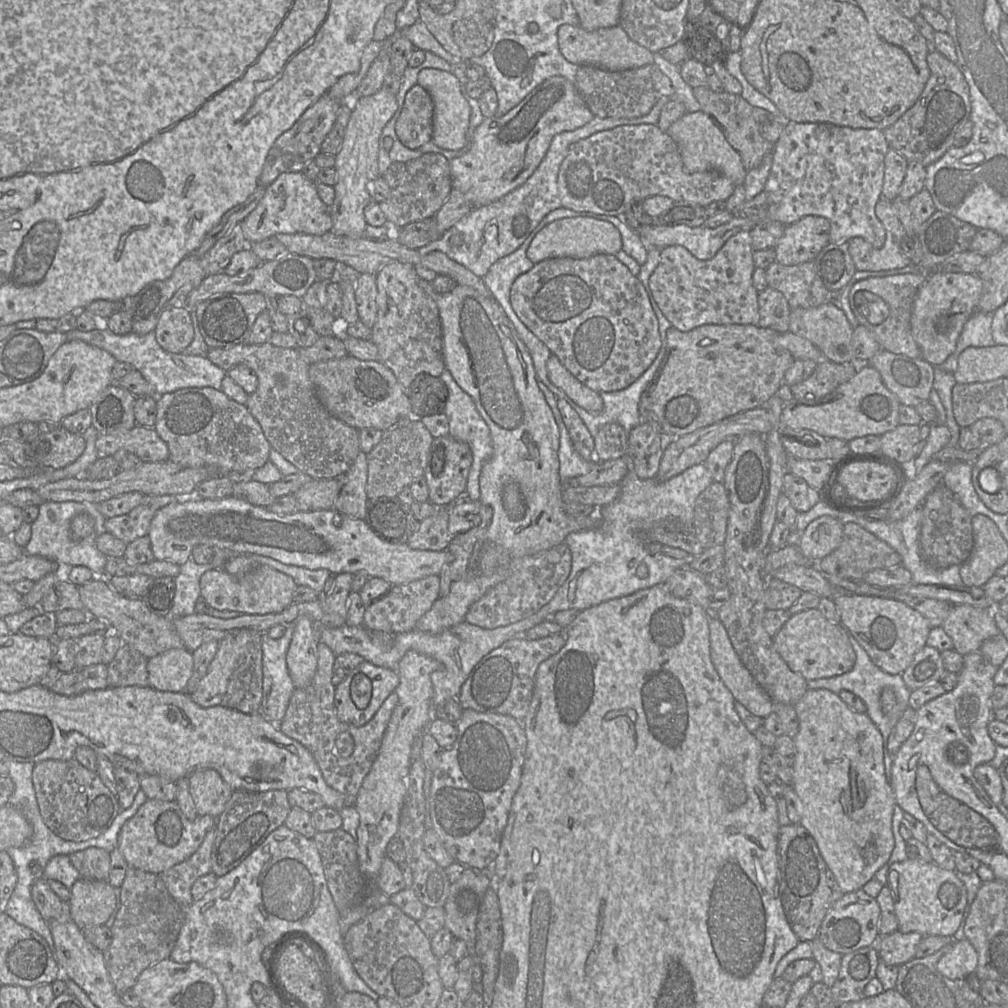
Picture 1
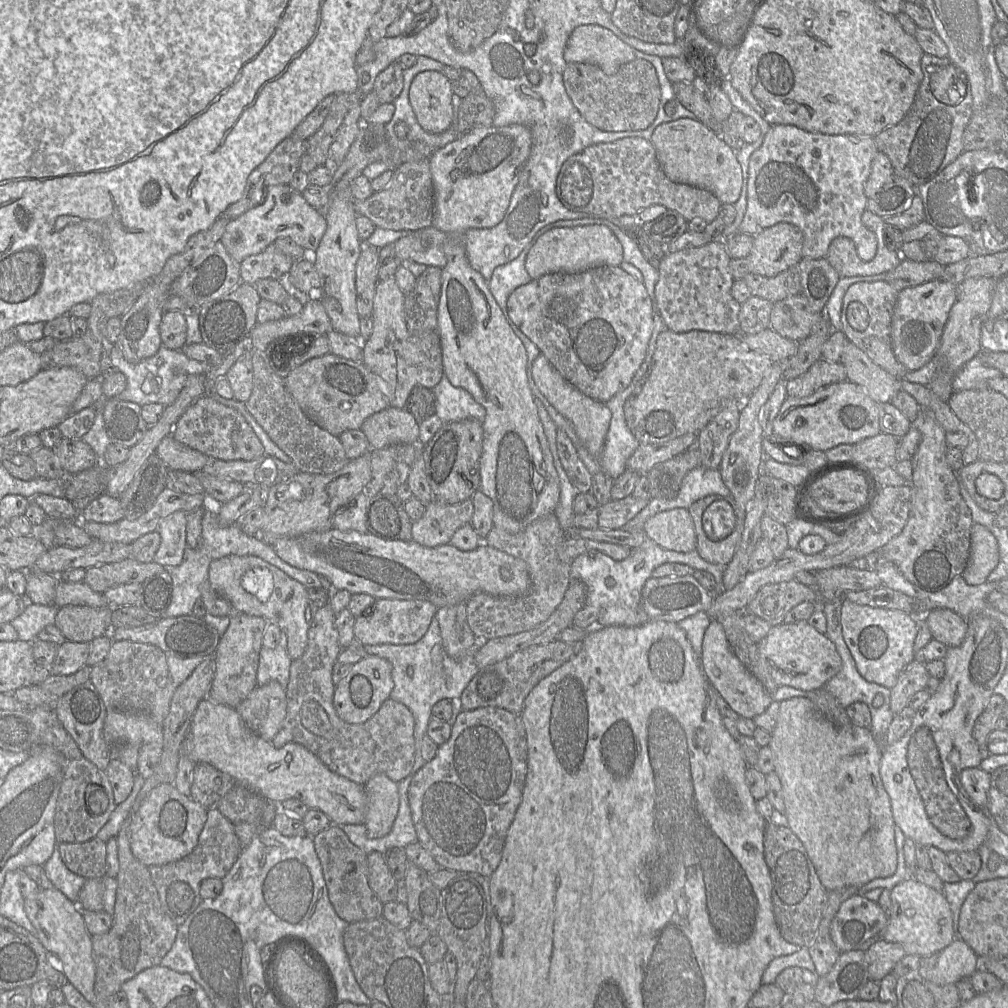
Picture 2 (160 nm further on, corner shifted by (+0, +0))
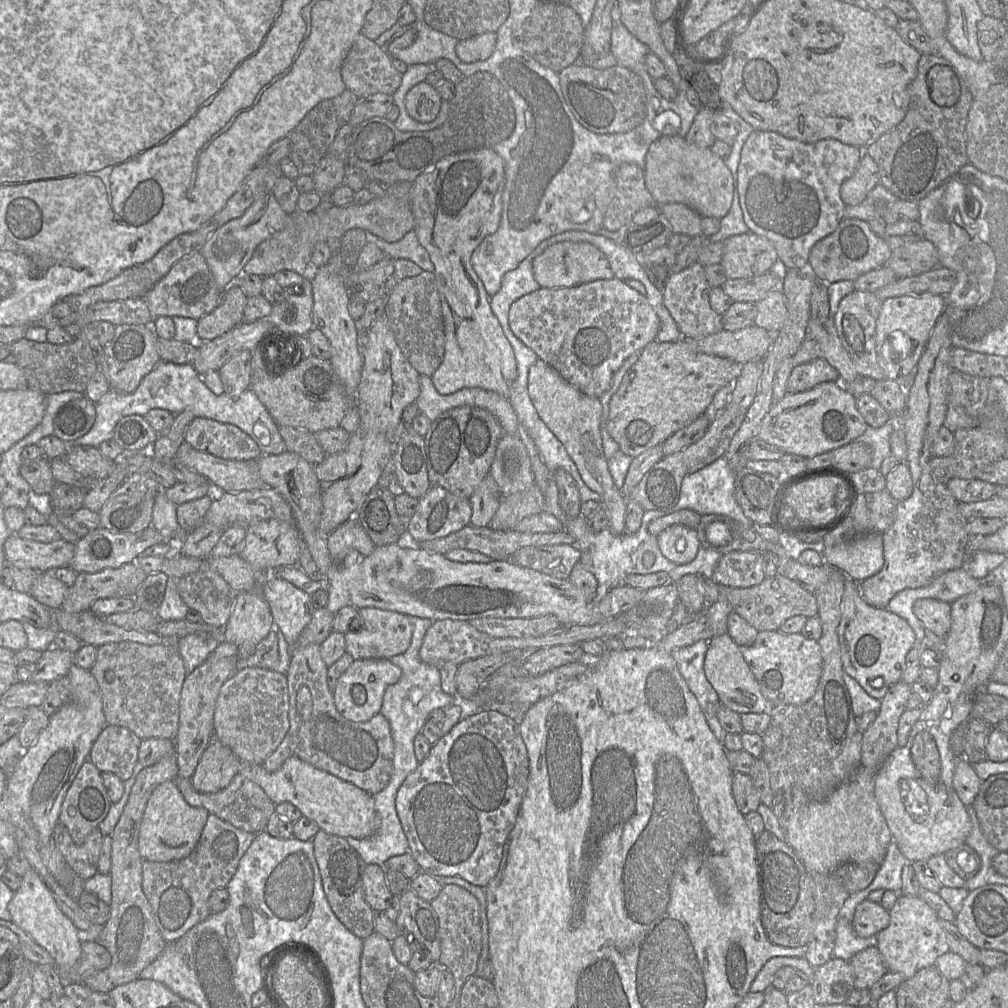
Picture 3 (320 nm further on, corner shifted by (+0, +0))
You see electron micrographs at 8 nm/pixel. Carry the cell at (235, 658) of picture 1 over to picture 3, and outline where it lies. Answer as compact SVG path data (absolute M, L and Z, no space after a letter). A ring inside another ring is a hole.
M259 590L236 594L230 618L223 628L225 642L237 646L238 668L251 666L256 646L273 629L268 602Z

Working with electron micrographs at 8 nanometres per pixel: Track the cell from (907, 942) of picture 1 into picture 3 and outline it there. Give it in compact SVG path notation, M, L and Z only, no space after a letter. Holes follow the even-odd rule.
M877 946L867 947L856 953L849 963L855 975L855 989L869 989L888 971Z

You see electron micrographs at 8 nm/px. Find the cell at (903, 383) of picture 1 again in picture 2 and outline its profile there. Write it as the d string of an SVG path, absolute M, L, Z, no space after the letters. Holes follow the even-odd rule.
M850 341L844 346L840 363L845 367L846 380L861 386L876 403L889 403L901 390L900 378L880 368Z

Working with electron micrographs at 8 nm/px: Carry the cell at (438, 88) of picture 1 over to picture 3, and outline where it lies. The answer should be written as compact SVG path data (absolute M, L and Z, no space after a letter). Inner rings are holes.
M426 81L412 87L405 100L406 110L416 121L428 123L433 121L442 104L442 98L437 89Z

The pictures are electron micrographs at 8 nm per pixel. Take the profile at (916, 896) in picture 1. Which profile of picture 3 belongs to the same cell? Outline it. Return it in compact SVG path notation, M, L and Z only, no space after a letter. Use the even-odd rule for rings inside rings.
M899 894L894 906L888 912L890 923L877 934L876 945L888 971L900 973L905 979L909 979L919 970L935 965L936 959L949 951L939 917L919 896Z

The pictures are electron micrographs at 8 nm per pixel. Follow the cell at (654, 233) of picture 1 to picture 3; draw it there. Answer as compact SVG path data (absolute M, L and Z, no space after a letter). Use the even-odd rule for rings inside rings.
M754 130L742 147L738 166L739 200L750 232L767 238L776 249L781 269L807 269L811 248L830 235L844 218L846 205L840 196L842 183L858 167L864 149L824 139L804 143L772 131Z

